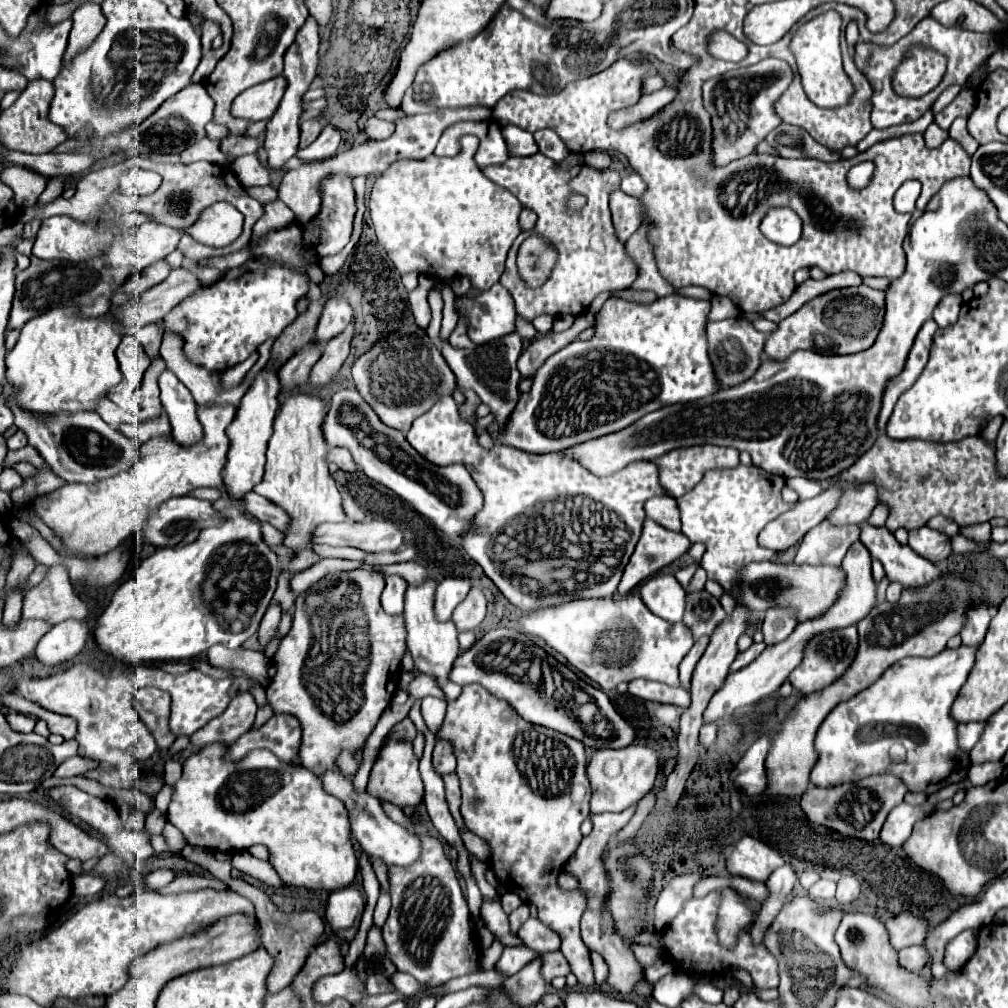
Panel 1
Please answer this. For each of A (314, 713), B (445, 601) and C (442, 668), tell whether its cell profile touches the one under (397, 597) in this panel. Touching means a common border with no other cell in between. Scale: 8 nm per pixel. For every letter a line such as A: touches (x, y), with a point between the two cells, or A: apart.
A: touches (381, 604)
B: apart
C: touches (403, 599)

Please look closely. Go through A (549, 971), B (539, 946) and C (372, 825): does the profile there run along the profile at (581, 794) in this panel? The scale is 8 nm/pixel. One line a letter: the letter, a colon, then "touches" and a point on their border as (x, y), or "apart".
A: touches (566, 959)
B: touches (551, 929)
C: apart

